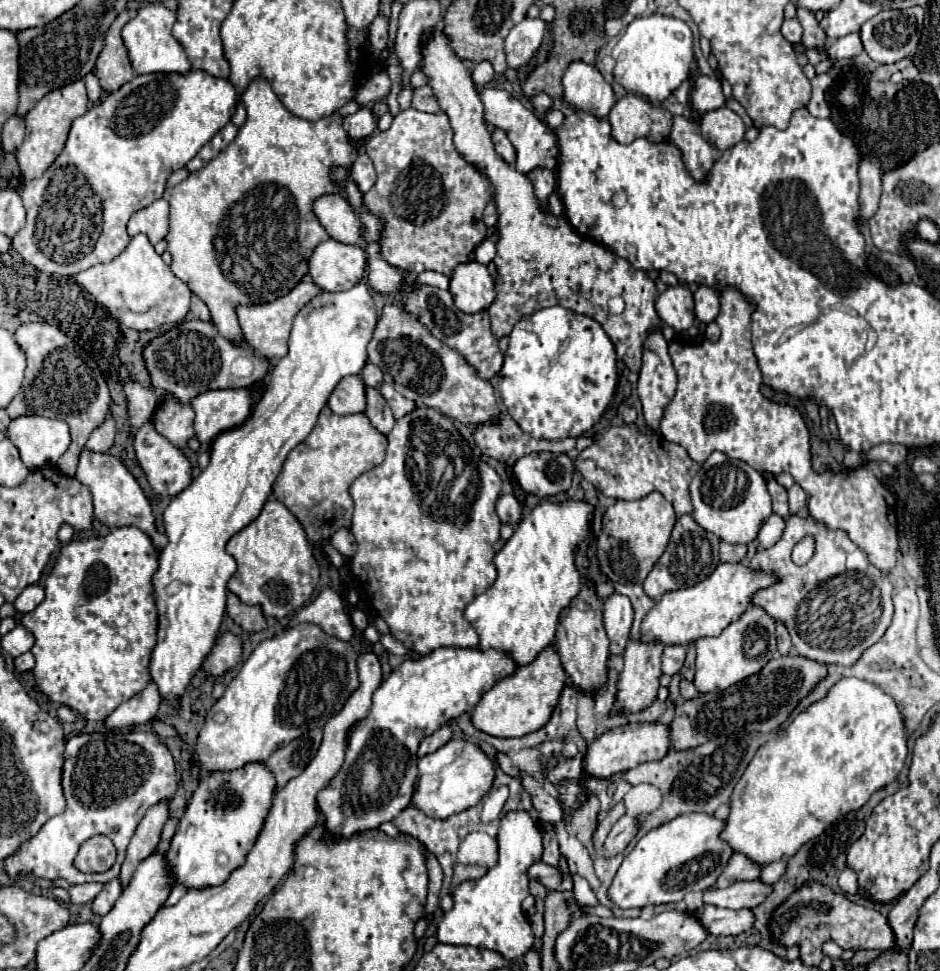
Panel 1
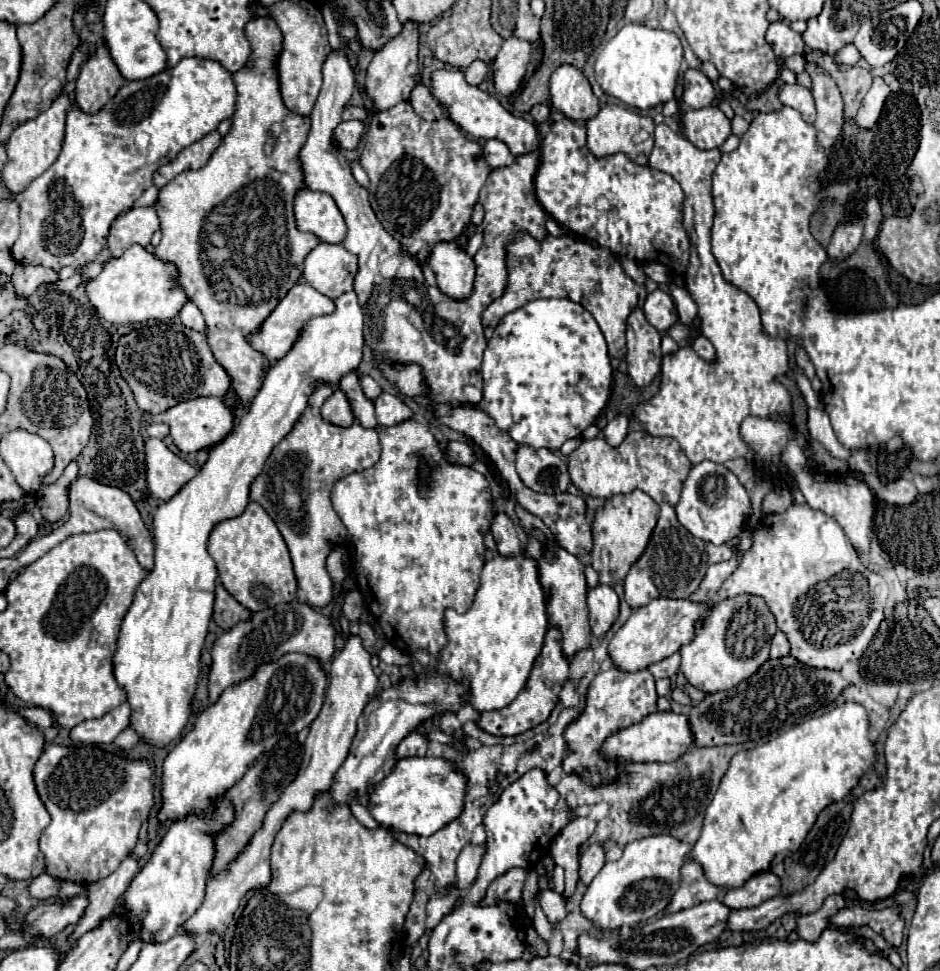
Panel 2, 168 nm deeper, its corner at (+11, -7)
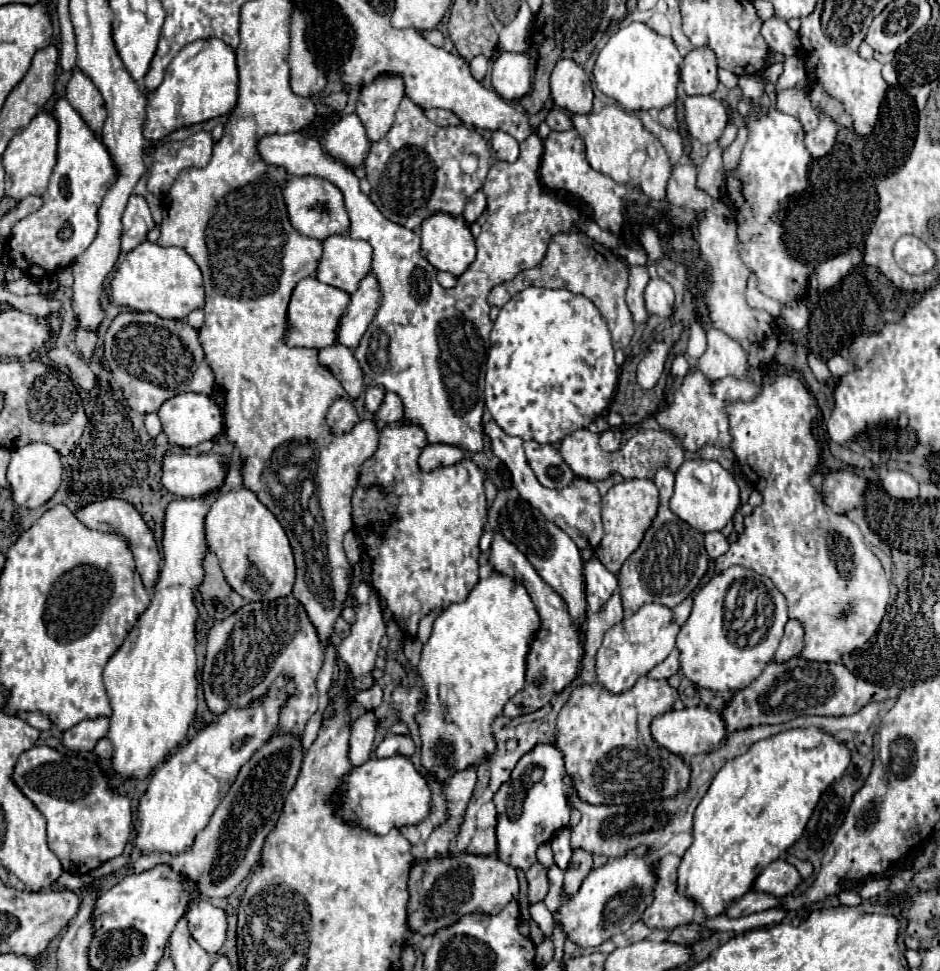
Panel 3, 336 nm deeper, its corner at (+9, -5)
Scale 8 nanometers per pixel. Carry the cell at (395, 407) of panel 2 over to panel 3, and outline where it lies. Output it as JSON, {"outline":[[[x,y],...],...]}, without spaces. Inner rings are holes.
{"outline":[[[387,392],[383,404],[377,410],[377,418],[383,420],[385,424],[391,424],[391,422],[399,422],[403,418],[403,412],[405,408],[403,408],[401,398],[395,392]]]}

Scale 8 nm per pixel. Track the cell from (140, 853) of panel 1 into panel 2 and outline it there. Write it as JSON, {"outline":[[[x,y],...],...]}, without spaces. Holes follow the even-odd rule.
{"outline":[[[127,856],[119,864],[119,868],[105,880],[99,880],[97,884],[87,884],[89,906],[85,908],[85,916],[81,916],[75,930],[69,934],[69,944],[75,944],[85,932],[97,928],[105,918],[109,918],[115,912],[123,892],[127,890],[137,872],[137,860],[133,856]]]}

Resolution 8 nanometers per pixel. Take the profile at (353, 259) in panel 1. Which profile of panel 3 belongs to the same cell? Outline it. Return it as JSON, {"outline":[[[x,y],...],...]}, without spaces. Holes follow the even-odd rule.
{"outline":[[[347,234],[323,240],[323,256],[317,266],[319,282],[351,294],[369,270],[371,246],[367,242],[353,240]]]}

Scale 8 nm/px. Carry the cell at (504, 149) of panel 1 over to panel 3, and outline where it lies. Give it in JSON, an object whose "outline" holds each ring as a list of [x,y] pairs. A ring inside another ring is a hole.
{"outline":[[[497,130],[493,132],[493,138],[491,138],[491,148],[495,150],[497,158],[503,160],[503,162],[515,162],[517,156],[519,156],[519,144],[513,136]]]}

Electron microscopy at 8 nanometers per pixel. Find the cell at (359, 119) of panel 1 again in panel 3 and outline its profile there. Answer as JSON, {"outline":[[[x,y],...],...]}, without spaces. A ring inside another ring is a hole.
{"outline":[[[343,114],[337,122],[331,124],[325,136],[325,150],[349,168],[357,168],[365,160],[367,146],[367,132],[355,114]]]}

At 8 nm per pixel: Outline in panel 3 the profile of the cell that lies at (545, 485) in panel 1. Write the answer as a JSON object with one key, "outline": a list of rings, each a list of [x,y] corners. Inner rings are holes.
{"outline":[[[525,442],[525,456],[533,474],[545,488],[565,488],[575,478],[557,448],[551,444],[543,446],[537,442]]]}

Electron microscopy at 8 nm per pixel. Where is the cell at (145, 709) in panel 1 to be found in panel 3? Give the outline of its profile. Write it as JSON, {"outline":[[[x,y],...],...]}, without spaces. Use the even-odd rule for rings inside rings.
{"outline":[[[101,716],[95,720],[83,720],[64,733],[63,745],[75,753],[89,752],[101,738],[107,736],[107,732],[109,732],[109,718]]]}

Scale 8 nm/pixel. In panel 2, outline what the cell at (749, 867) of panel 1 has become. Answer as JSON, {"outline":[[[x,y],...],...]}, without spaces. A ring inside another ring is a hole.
{"outline":[[[685,860],[683,868],[681,868],[679,890],[673,894],[673,900],[669,902],[667,912],[673,914],[673,912],[679,912],[679,910],[691,908],[695,904],[713,900],[713,898],[719,896],[719,892],[721,892],[721,888],[707,882],[699,864],[695,864],[693,860]]]}

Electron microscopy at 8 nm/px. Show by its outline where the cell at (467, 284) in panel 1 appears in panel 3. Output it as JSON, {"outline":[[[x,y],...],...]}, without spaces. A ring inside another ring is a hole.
{"outline":[[[433,214],[421,226],[421,254],[437,270],[461,276],[475,262],[475,238],[471,236],[463,218],[451,218],[449,214]]]}

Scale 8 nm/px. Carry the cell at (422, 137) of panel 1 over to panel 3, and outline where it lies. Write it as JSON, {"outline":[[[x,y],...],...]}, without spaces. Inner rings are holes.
{"outline":[[[403,98],[403,102],[399,104],[401,108],[395,114],[395,122],[391,126],[391,130],[377,142],[371,144],[369,154],[365,158],[365,170],[367,170],[367,180],[371,182],[371,202],[379,208],[379,212],[389,218],[391,222],[405,226],[409,230],[419,230],[423,220],[437,214],[437,212],[445,212],[451,214],[455,218],[463,216],[465,204],[467,200],[483,188],[483,182],[487,178],[489,172],[489,158],[491,158],[491,150],[489,144],[485,142],[485,138],[471,128],[461,126],[437,126],[431,120],[427,120],[427,116],[423,114],[423,110],[411,100],[411,98]],[[465,154],[477,154],[479,158],[479,168],[473,174],[465,174],[459,166],[461,158]]]}

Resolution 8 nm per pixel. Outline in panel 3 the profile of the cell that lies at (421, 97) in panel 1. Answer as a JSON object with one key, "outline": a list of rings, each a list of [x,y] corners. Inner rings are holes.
{"outline":[[[429,108],[425,110],[425,116],[431,118],[435,124],[439,126],[457,126],[459,118],[455,118],[455,114],[451,114],[449,110],[437,110],[437,108]]]}

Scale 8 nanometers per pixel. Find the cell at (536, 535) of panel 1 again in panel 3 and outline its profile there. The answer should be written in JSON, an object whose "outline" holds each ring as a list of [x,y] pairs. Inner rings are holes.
{"outline":[[[491,572],[489,578],[481,578],[465,602],[451,604],[445,608],[435,624],[431,638],[423,646],[419,676],[423,680],[427,698],[425,710],[417,714],[421,730],[421,752],[423,766],[435,774],[439,780],[447,782],[451,774],[467,768],[469,764],[479,764],[485,756],[491,756],[495,750],[491,724],[503,712],[503,706],[513,698],[525,684],[527,654],[535,640],[535,634],[541,628],[541,618],[525,590],[523,584],[515,582],[511,576]]]}

